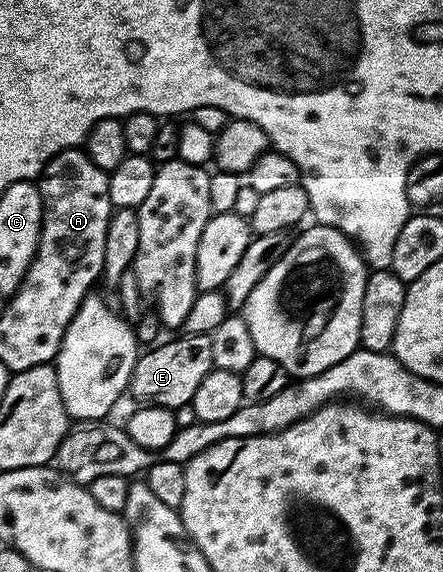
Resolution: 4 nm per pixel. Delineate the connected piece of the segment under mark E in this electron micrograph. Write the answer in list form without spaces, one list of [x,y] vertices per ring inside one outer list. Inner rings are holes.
[[[178,335],[178,339],[161,343],[138,358],[127,391],[130,396],[133,394],[135,398],[141,399],[137,401],[142,404],[175,408],[192,403],[195,389],[199,389],[203,377],[207,377],[207,373],[214,370],[208,335]]]

